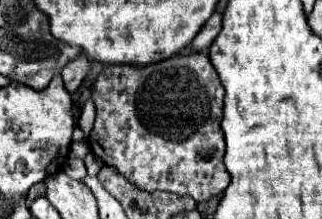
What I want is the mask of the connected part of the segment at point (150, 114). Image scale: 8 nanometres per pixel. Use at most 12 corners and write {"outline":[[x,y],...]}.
{"outline":[[209,56],[107,66],[91,152],[205,202],[223,166]]}

